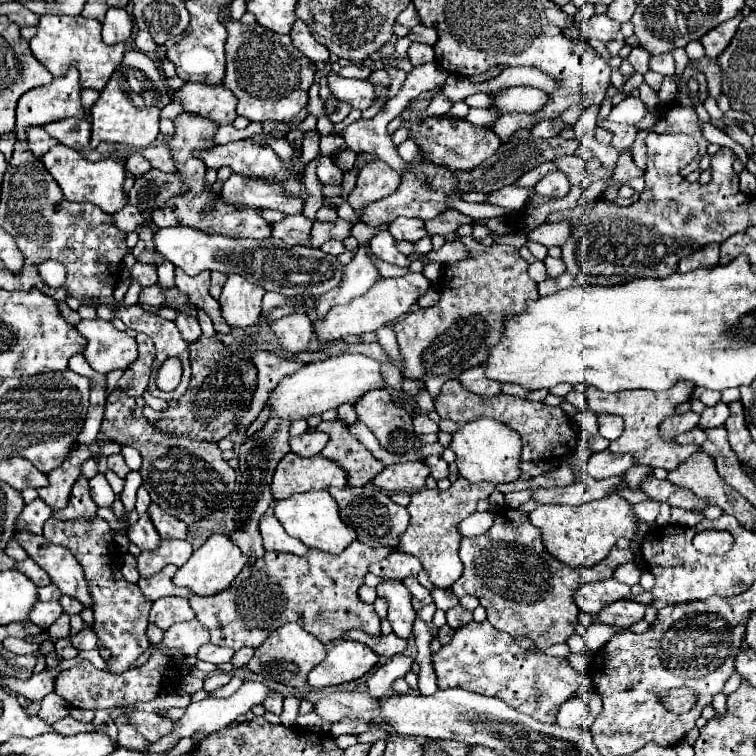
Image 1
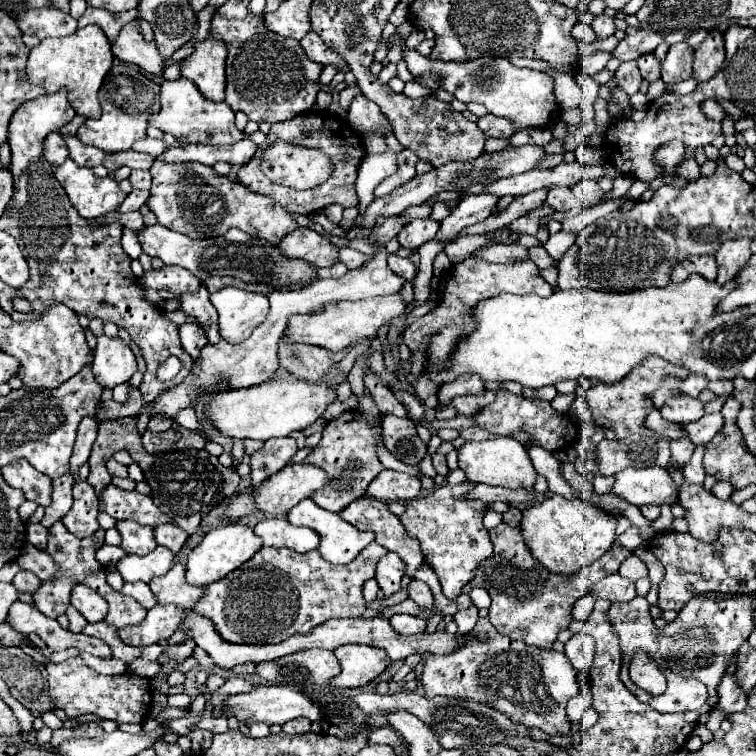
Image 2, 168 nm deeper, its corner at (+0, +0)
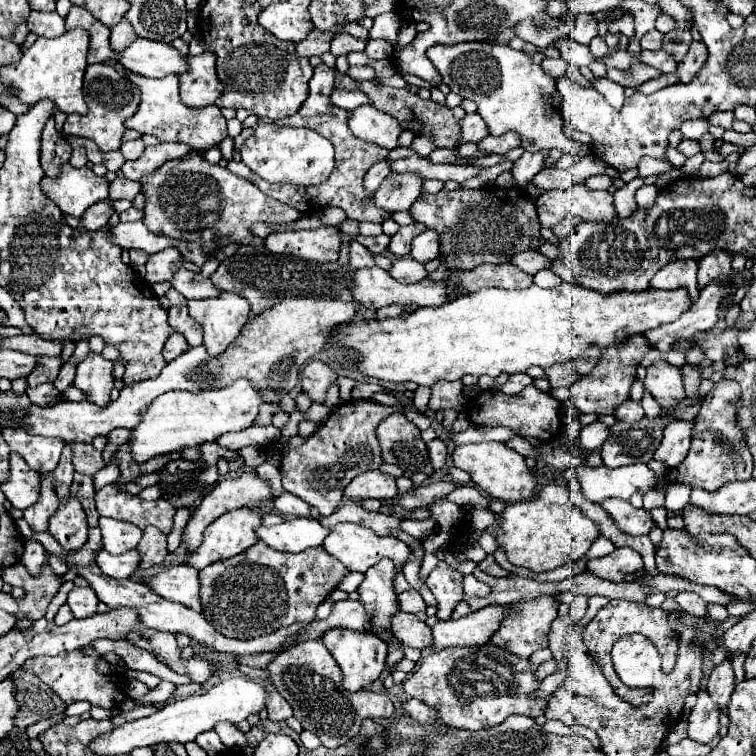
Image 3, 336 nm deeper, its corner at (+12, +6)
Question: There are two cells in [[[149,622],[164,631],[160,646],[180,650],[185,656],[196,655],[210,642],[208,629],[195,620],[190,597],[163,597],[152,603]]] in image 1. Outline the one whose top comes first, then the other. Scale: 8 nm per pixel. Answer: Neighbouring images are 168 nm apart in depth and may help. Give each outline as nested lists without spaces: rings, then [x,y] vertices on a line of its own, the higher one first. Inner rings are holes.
[[[163,597],[152,603],[149,622],[163,631],[180,622],[195,619],[190,597]]]
[[[189,620],[170,626],[164,631],[160,646],[172,650],[180,650],[185,656],[196,655],[198,650],[210,642],[208,629],[199,620]]]

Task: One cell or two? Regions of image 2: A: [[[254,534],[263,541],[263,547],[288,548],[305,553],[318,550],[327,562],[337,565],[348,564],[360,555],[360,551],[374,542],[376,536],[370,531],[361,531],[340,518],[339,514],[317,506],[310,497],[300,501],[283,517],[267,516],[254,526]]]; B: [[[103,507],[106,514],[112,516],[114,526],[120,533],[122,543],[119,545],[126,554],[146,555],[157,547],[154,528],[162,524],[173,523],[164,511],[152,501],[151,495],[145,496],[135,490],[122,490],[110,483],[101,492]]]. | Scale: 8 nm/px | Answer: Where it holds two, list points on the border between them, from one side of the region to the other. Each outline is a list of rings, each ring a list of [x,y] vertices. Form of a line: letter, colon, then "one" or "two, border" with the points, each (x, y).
A: two, border (283, 516), (295, 525), (311, 527), (320, 536), (317, 549)
B: two, border (114, 521), (131, 519), (144, 525), (150, 525), (153, 528)

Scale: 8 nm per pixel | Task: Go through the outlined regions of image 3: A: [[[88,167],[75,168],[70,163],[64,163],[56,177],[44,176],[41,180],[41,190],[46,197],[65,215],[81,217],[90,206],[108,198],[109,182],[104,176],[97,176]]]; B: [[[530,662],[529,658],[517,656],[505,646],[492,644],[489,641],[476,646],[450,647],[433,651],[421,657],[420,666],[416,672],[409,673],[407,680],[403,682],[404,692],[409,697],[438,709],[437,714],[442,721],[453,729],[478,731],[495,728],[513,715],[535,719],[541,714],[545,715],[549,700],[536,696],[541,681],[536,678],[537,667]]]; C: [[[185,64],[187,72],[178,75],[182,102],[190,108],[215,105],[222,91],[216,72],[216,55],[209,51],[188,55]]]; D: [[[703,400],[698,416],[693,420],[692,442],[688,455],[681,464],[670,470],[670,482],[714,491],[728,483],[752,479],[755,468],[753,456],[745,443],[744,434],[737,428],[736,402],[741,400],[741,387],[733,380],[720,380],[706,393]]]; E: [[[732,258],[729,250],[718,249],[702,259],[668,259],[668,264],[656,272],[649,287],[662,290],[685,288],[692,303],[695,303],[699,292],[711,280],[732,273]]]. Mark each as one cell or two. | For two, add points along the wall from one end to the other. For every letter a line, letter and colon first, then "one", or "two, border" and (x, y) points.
A: one
B: one
C: one
D: one
E: two, border (699, 259), (696, 279), (700, 291)

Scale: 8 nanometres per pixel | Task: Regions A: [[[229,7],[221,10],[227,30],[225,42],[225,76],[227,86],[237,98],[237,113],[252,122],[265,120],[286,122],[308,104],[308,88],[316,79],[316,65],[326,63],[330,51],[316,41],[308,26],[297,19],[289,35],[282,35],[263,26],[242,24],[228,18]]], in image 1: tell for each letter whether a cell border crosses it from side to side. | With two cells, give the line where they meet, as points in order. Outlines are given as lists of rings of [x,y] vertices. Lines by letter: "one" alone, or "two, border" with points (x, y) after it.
A: two, border (289, 35), (292, 43), (314, 65)

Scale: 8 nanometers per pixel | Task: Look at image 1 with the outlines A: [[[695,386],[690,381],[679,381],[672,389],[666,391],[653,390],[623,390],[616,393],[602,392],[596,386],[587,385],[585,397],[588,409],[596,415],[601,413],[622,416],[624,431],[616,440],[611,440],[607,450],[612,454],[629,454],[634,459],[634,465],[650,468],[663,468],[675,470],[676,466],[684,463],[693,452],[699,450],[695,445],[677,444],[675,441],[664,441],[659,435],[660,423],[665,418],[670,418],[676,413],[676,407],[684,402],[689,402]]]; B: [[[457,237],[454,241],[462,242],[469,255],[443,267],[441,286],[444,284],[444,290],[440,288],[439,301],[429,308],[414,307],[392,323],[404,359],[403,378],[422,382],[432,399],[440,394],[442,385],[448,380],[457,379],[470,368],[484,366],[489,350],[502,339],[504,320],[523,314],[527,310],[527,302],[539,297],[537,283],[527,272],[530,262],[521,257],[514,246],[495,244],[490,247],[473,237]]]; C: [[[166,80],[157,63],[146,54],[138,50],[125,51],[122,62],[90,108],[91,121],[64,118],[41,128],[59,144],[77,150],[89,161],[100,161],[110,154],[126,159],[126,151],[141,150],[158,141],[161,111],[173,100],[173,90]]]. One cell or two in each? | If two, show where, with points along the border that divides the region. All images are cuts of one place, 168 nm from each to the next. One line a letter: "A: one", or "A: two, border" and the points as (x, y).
A: one
B: one
C: two, border (91, 121), (91, 147), (95, 148), (101, 142), (110, 142), (126, 150)

